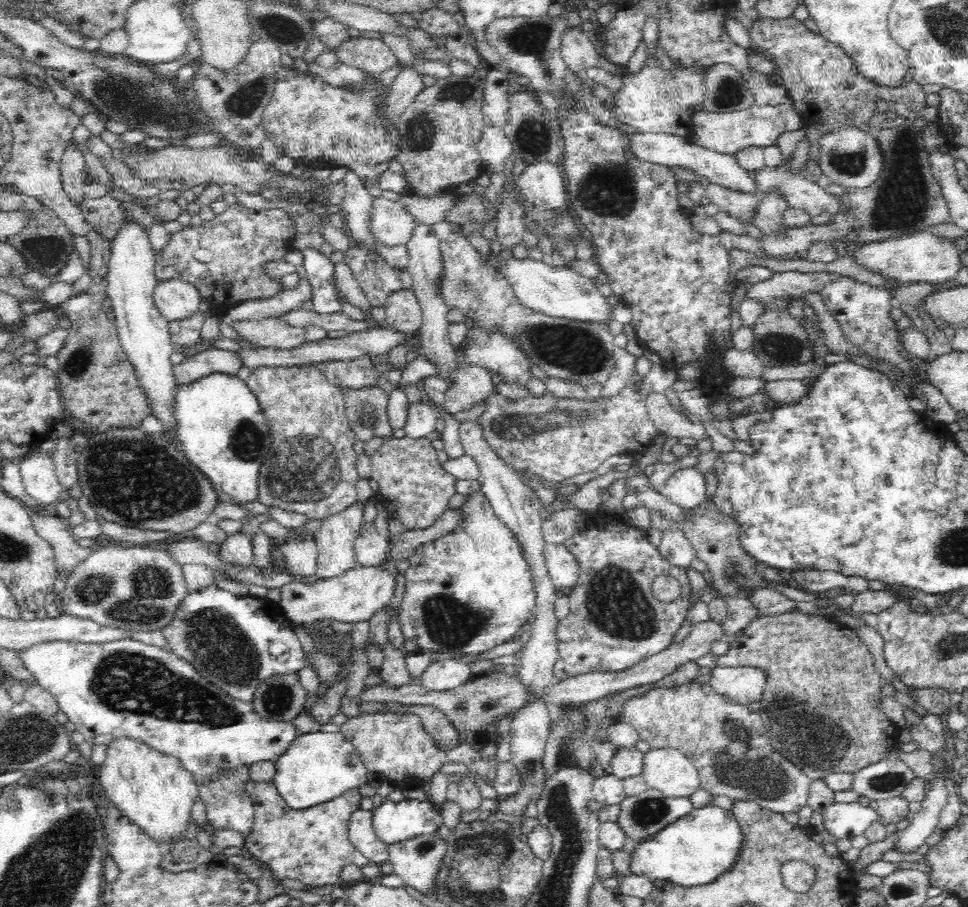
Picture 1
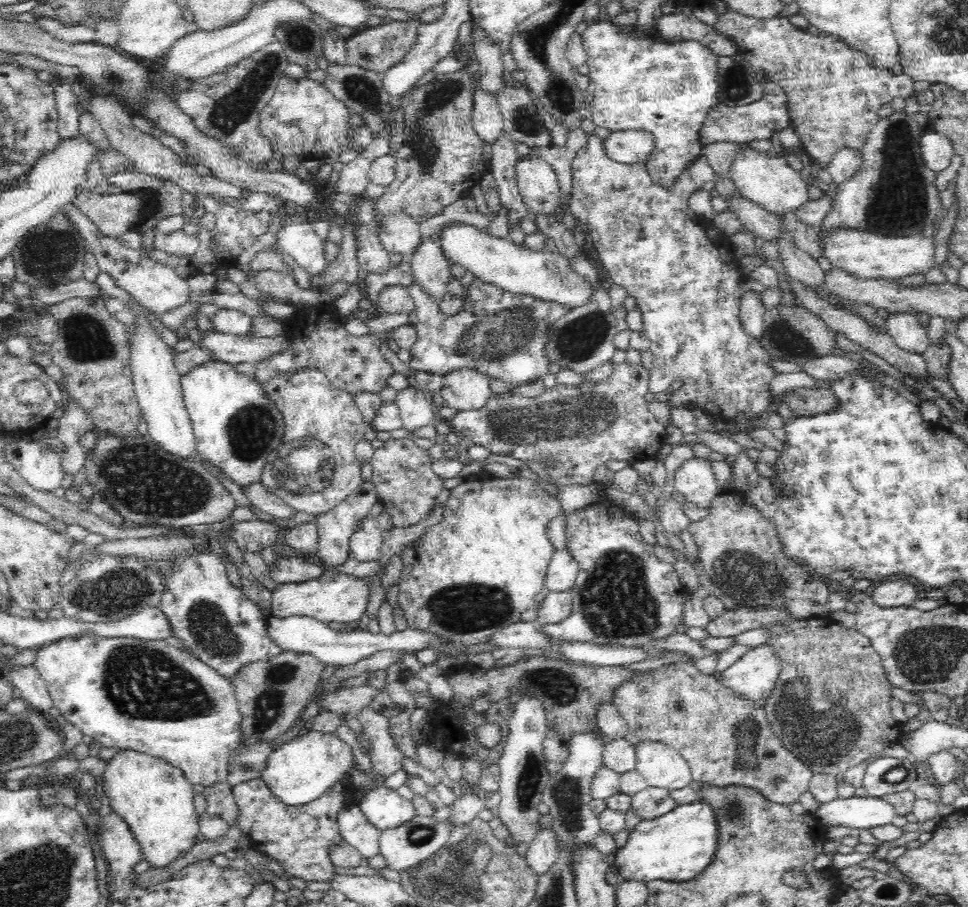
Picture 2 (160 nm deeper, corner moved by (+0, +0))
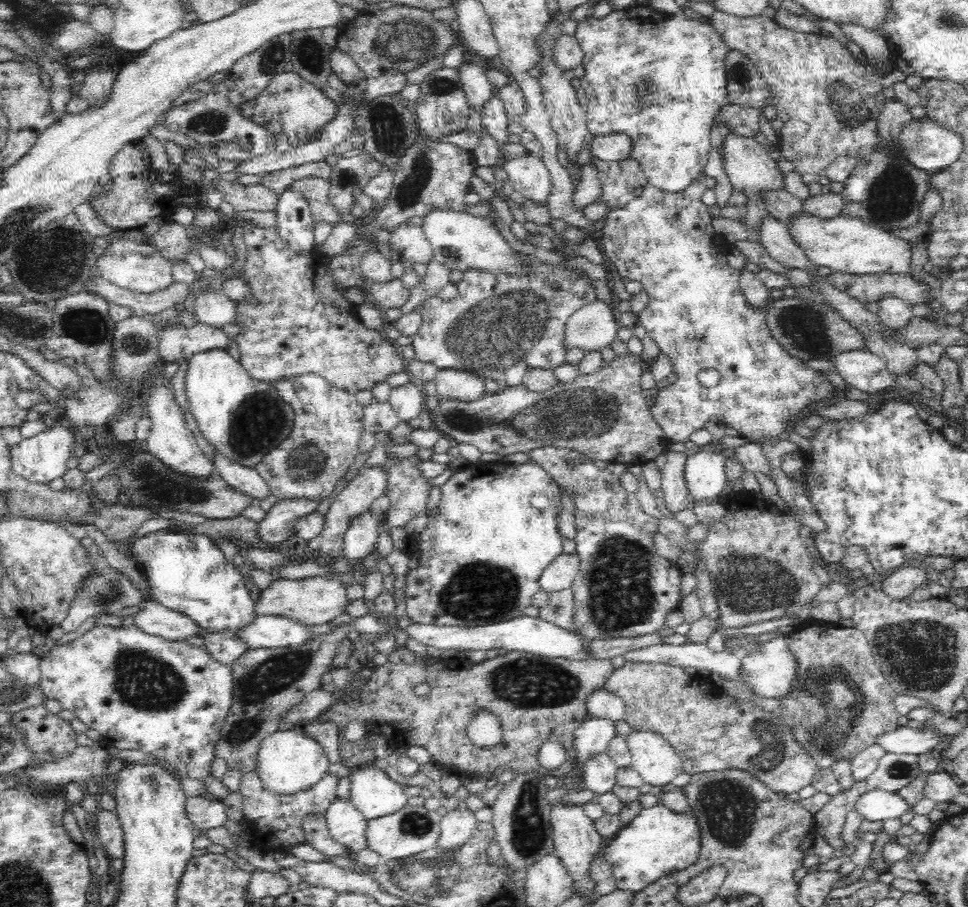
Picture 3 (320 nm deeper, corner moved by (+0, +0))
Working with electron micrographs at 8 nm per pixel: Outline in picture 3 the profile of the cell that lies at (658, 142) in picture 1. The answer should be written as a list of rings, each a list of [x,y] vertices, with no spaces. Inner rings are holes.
[[[610,134],[608,136],[595,136],[591,144],[586,147],[593,156],[603,161],[620,163],[629,159],[634,152],[634,139],[628,134]]]

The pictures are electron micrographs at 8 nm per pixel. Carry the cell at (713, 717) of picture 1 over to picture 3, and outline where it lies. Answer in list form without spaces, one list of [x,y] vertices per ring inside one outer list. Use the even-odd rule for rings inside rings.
[[[626,661],[622,667],[615,668],[604,689],[624,701],[624,720],[631,726],[631,732],[653,732],[664,737],[680,753],[686,774],[694,776],[736,769],[754,776],[782,796],[798,793],[812,784],[818,770],[815,760],[803,751],[791,731],[776,719],[776,713],[767,712],[752,700],[716,692],[712,684],[694,678],[690,680],[690,676],[692,674],[688,674],[684,668],[669,664],[634,664]]]

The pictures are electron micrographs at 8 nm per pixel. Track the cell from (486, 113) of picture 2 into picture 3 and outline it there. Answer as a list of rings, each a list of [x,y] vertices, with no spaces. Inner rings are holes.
[[[470,58],[459,69],[460,81],[462,81],[469,107],[484,114],[484,104],[494,94],[494,85],[486,78],[485,70]]]

